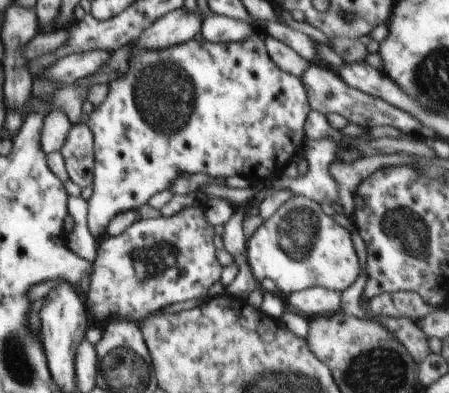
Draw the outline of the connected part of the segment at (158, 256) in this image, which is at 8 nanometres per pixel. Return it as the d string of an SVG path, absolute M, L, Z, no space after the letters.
M194 203L193 207L160 219L138 219L124 232L113 237L105 235L98 241L97 257L93 262L90 287L87 292L88 310L102 322L114 318L139 324L146 317L160 313L166 306L184 300L208 300L210 292L222 284L222 270L226 264L218 260L218 228L206 220L206 203Z

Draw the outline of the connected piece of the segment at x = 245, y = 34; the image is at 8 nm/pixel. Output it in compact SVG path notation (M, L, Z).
M212 13L203 18L201 34L213 43L235 43L246 40L255 29L255 24Z

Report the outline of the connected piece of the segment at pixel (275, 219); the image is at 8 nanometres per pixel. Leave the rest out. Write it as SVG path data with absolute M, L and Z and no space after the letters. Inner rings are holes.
M305 196L290 197L283 202L274 216L253 232L248 239L246 251L247 261L256 282L260 285L264 278L270 278L284 294L312 287L324 287L342 293L360 276L360 262L352 243L351 232L338 225L332 216L326 215L316 201Z

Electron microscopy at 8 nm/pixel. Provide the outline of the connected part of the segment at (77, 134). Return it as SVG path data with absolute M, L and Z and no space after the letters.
M84 119L72 125L60 152L64 157L69 178L81 189L92 186L96 178L96 141Z

